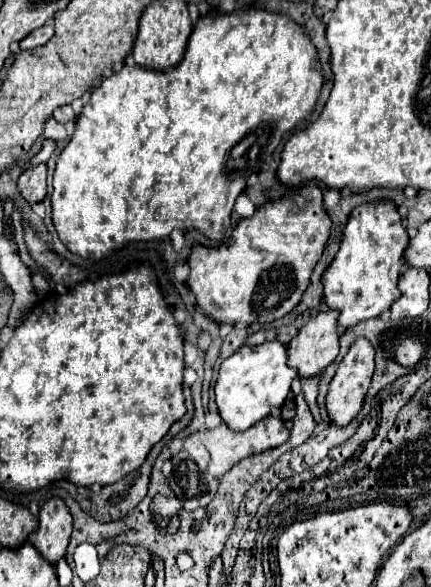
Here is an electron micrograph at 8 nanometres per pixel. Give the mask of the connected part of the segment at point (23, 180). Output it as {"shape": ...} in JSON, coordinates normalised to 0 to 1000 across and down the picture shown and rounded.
{"shape":[[[95,278],[86,284],[77,284],[72,291],[53,295],[39,308],[44,329],[63,346],[77,342],[100,342],[109,332],[109,319],[104,319],[104,302],[109,302],[109,281]]]}

